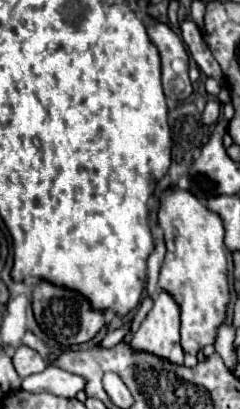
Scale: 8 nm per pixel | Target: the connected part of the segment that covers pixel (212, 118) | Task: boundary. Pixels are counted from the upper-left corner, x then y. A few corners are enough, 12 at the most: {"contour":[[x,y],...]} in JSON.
{"contour":[[208,100],[202,112],[202,122],[210,124],[220,118],[220,104]]}

